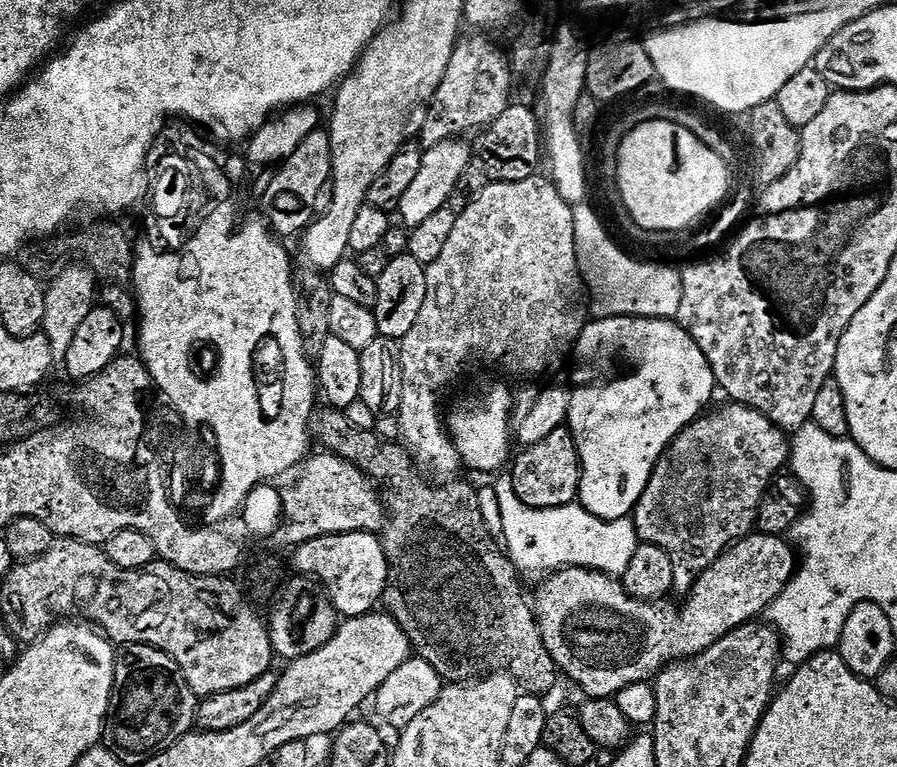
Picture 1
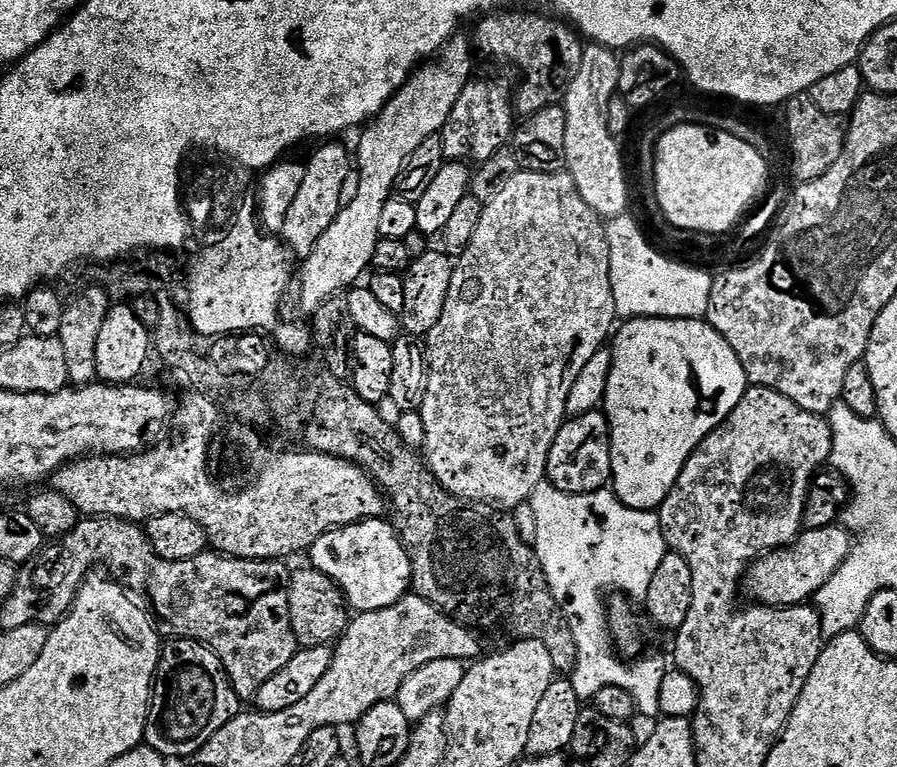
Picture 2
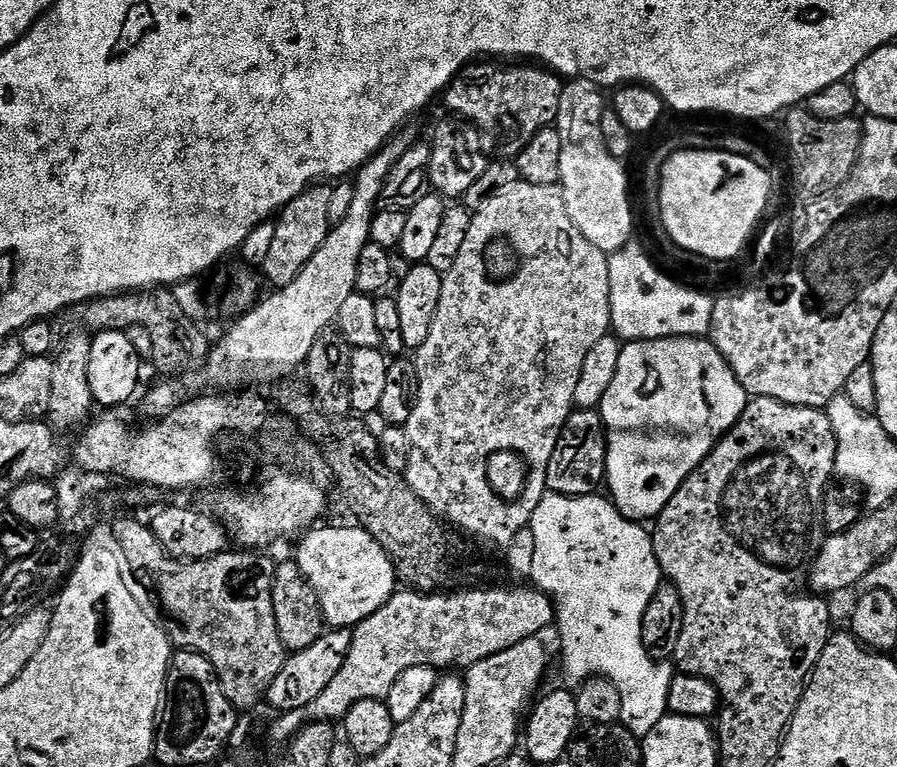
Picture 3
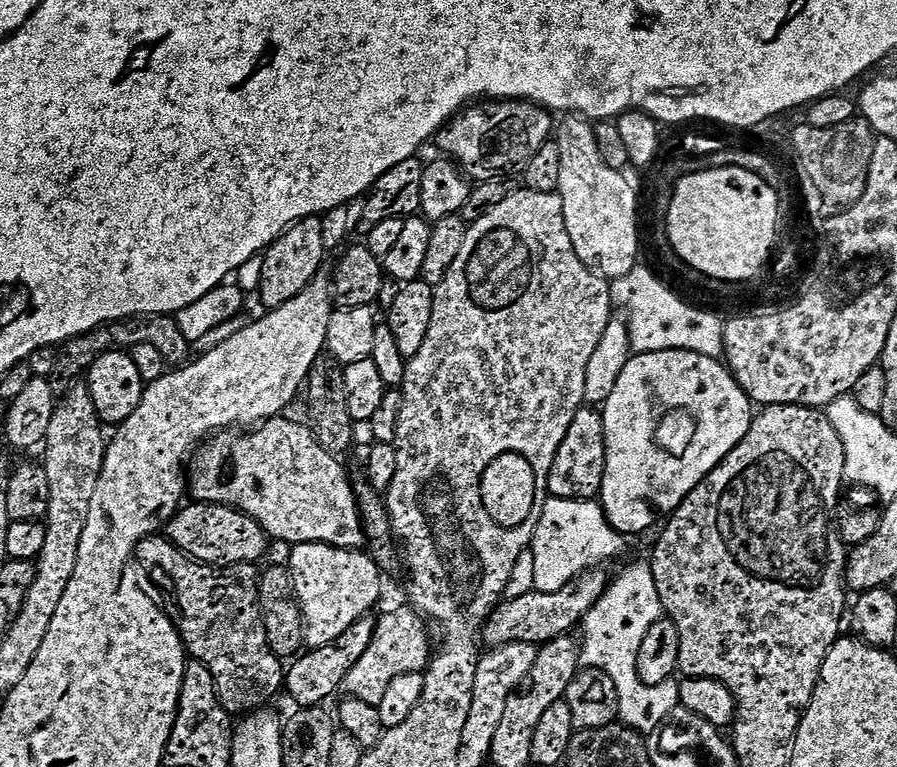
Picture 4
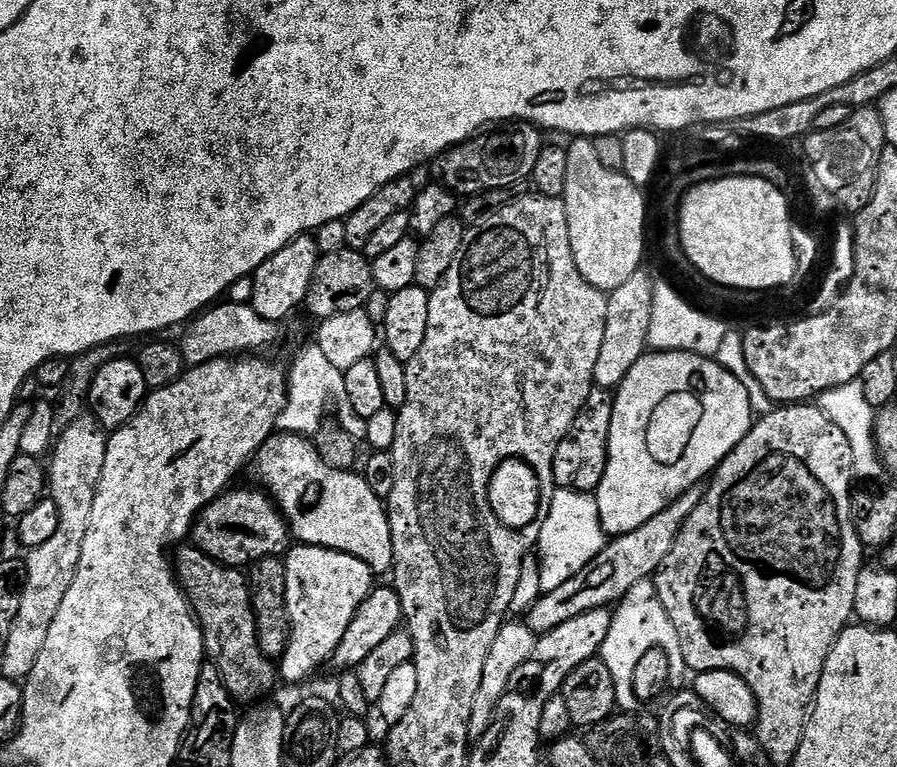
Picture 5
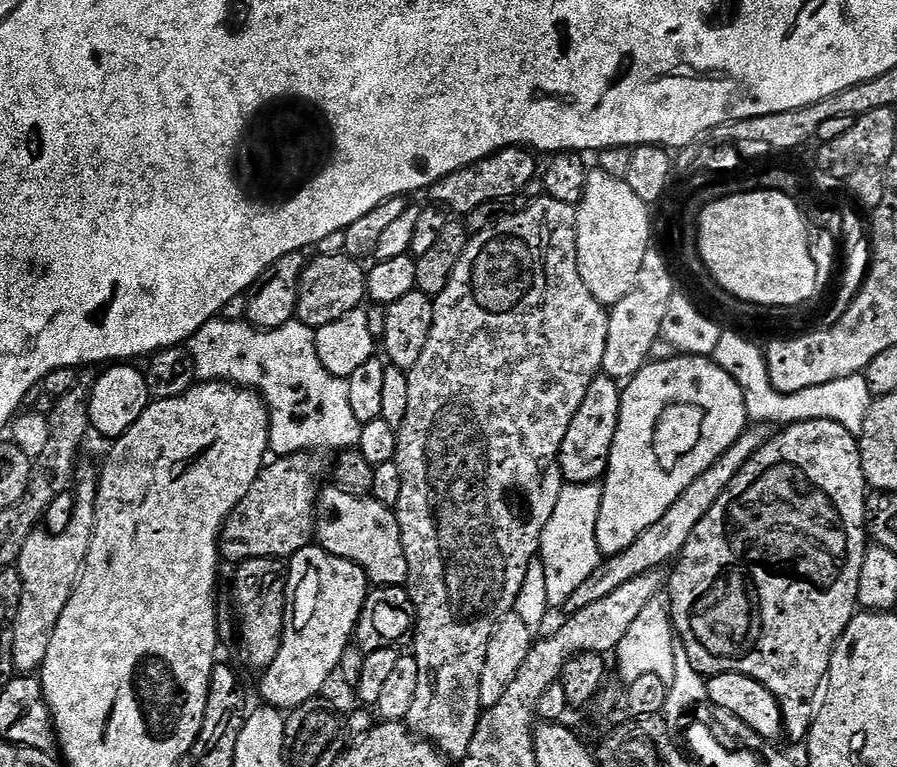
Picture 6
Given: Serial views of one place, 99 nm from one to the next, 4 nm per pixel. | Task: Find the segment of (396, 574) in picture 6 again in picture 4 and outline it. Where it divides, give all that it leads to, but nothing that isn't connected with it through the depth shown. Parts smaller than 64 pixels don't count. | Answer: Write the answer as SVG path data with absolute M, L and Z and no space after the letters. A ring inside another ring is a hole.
M283 415L273 416L271 420L245 431L248 432L245 436L231 436L231 431L224 430L203 441L190 460L191 499L237 508L240 514L257 520L273 541L289 540L292 546L333 544L335 548L363 549L366 544L364 521L360 518L353 481L348 481L343 466L339 464L341 461L319 444L307 423L284 419Z

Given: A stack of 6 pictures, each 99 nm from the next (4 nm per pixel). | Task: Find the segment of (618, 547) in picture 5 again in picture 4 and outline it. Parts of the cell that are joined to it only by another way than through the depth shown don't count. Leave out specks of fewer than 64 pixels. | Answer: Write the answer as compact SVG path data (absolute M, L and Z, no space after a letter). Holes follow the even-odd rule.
M604 566L588 568L585 572L579 572L566 586L562 586L553 592L537 592L527 590L521 596L505 599L490 614L490 618L484 623L482 640L485 645L499 646L510 642L526 642L537 646L547 644L548 641L567 636L584 619L585 613L602 598L602 594L610 583L610 572Z

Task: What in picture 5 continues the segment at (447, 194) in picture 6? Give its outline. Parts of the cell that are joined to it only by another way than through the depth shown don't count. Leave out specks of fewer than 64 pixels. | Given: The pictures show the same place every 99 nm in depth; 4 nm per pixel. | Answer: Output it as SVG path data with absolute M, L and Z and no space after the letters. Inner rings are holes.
M516 122L499 130L488 130L477 134L456 148L449 148L435 161L434 167L440 177L439 183L457 197L480 196L483 192L496 192L511 184L520 184L531 177L538 166L540 153L546 144L541 129L527 122ZM496 131L496 132L492 132ZM501 131L501 132L500 132Z

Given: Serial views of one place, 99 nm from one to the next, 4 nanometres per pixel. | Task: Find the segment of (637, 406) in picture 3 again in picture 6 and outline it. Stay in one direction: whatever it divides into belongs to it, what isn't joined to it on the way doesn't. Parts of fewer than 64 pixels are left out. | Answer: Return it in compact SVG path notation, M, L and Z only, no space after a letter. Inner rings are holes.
M672 354L669 360L656 360L644 365L623 385L620 394L618 430L608 459L608 471L602 481L596 541L605 557L617 556L638 537L703 474L715 460L749 427L744 389L726 370L707 356Z

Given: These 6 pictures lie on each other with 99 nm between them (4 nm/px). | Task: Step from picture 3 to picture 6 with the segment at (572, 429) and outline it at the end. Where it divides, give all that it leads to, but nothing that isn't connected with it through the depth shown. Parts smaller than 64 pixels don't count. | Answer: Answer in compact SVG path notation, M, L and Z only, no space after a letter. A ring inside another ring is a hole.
M603 374L590 382L590 390L586 390L586 398L582 398L582 406L578 406L578 414L574 414L574 422L570 422L570 430L566 430L566 438L560 447L558 472L565 476L568 484L594 484L603 481L608 471L614 434L618 430L621 391L621 385L617 381Z

